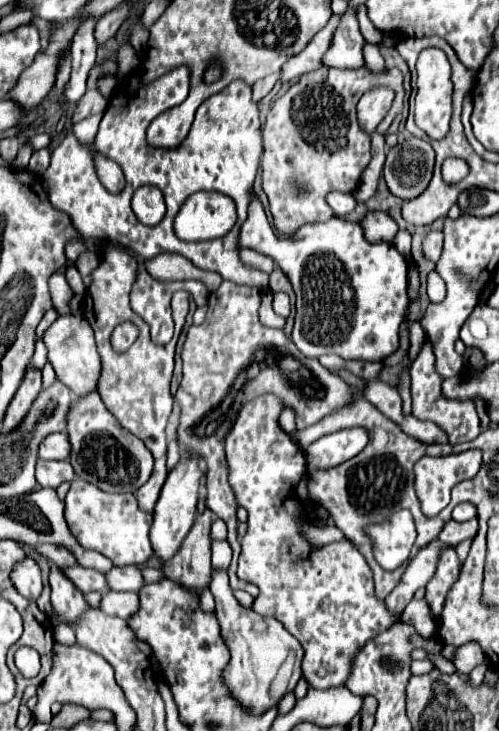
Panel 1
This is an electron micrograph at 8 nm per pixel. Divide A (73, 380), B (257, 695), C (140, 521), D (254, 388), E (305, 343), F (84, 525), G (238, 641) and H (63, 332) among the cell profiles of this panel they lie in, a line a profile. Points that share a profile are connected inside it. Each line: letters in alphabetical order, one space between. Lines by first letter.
A H
B G
C F
D
E

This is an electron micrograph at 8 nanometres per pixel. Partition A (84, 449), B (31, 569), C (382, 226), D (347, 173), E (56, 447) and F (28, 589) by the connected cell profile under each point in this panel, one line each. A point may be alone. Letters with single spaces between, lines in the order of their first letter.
A
B F
C
D
E

